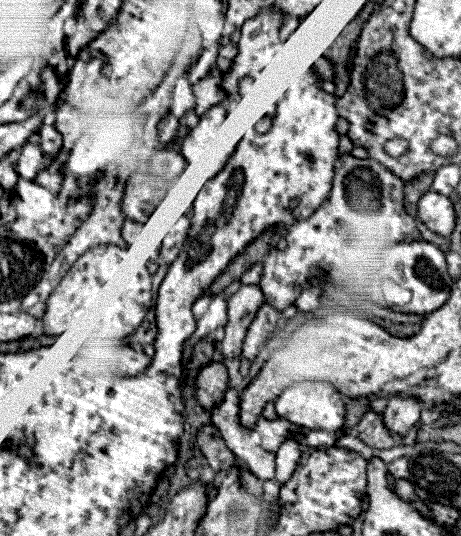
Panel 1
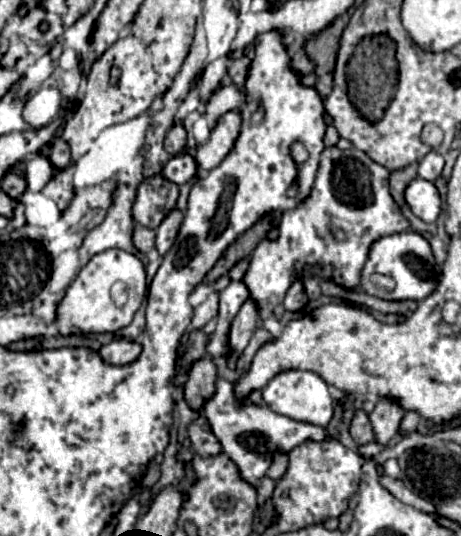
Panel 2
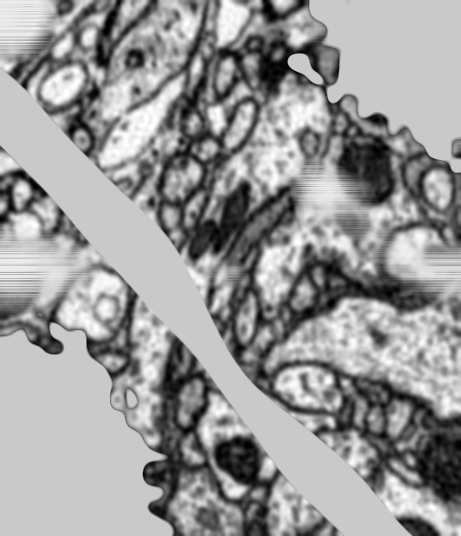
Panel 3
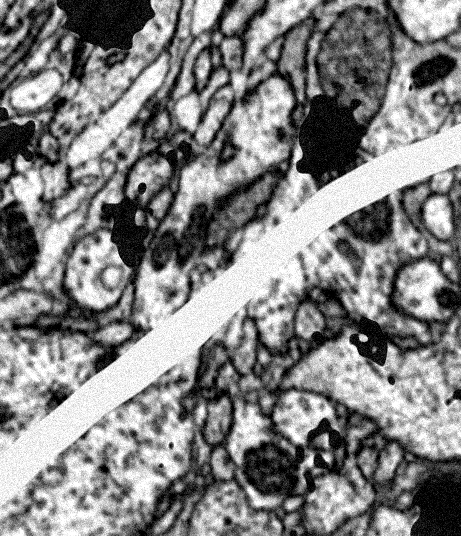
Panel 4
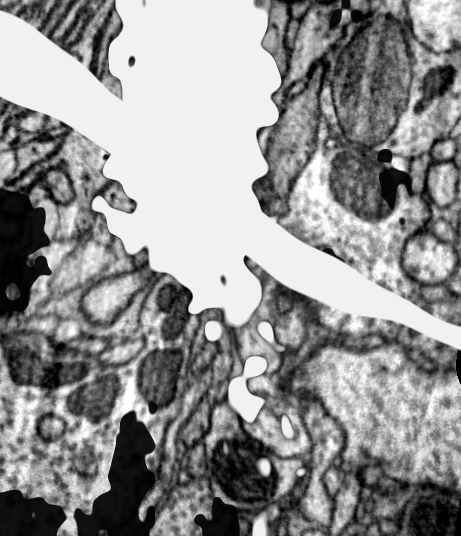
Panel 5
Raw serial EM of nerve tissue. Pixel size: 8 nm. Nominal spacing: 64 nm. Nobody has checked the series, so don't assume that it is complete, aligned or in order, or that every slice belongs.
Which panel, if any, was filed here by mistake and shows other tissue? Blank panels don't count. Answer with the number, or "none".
none

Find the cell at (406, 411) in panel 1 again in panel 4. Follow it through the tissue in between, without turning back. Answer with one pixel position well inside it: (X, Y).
(391, 457)

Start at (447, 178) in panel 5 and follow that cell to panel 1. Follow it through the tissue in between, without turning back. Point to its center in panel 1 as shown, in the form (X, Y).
(437, 210)

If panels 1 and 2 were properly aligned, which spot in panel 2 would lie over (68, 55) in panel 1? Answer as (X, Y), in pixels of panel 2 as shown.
(82, 67)

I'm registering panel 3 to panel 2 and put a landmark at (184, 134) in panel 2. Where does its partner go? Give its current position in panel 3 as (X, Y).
(201, 118)

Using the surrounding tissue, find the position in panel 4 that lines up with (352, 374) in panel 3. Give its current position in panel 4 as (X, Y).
(352, 406)

